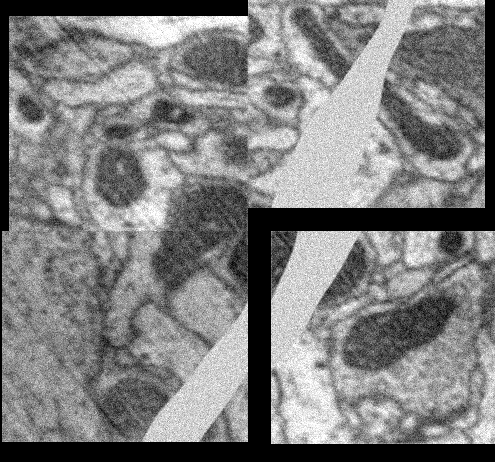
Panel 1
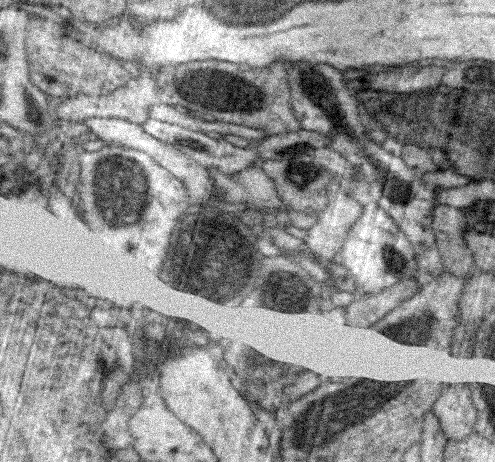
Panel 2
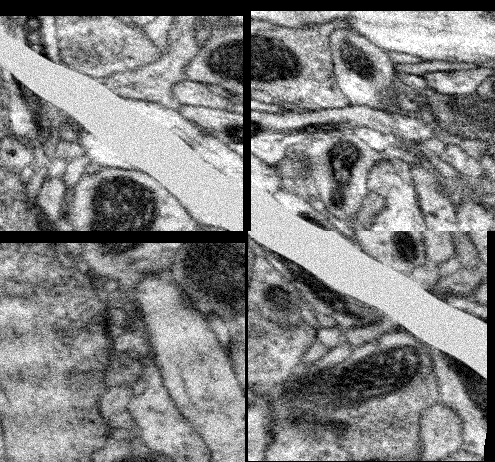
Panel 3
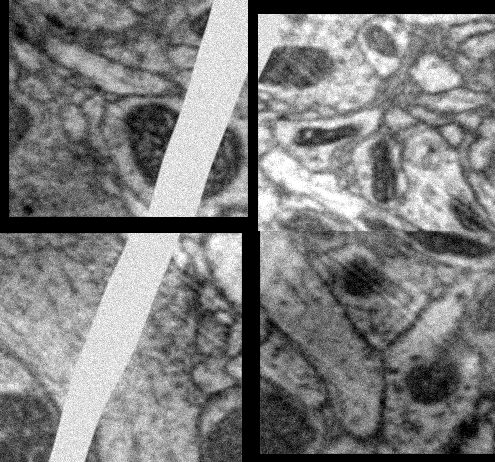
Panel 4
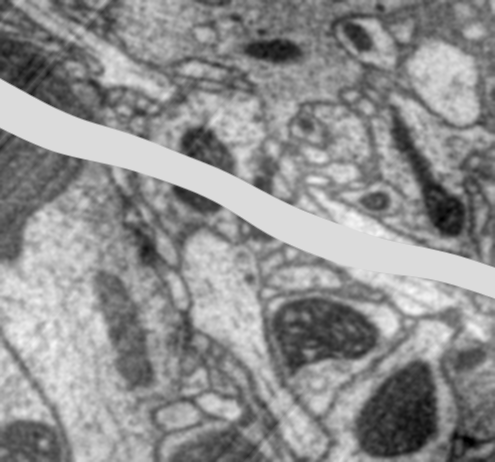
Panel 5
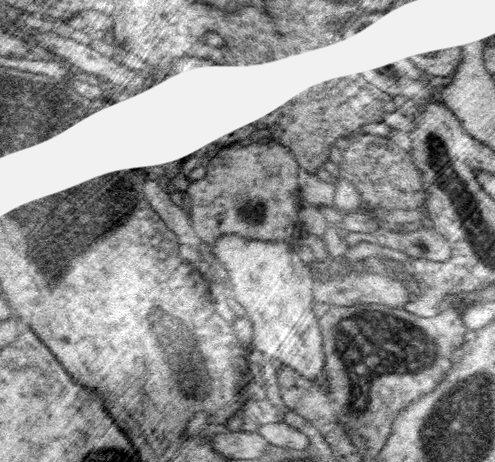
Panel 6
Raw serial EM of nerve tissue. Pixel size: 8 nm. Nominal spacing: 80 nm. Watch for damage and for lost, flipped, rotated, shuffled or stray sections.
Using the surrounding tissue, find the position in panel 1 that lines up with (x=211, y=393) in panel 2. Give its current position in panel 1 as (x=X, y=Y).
(x=220, y=304)

